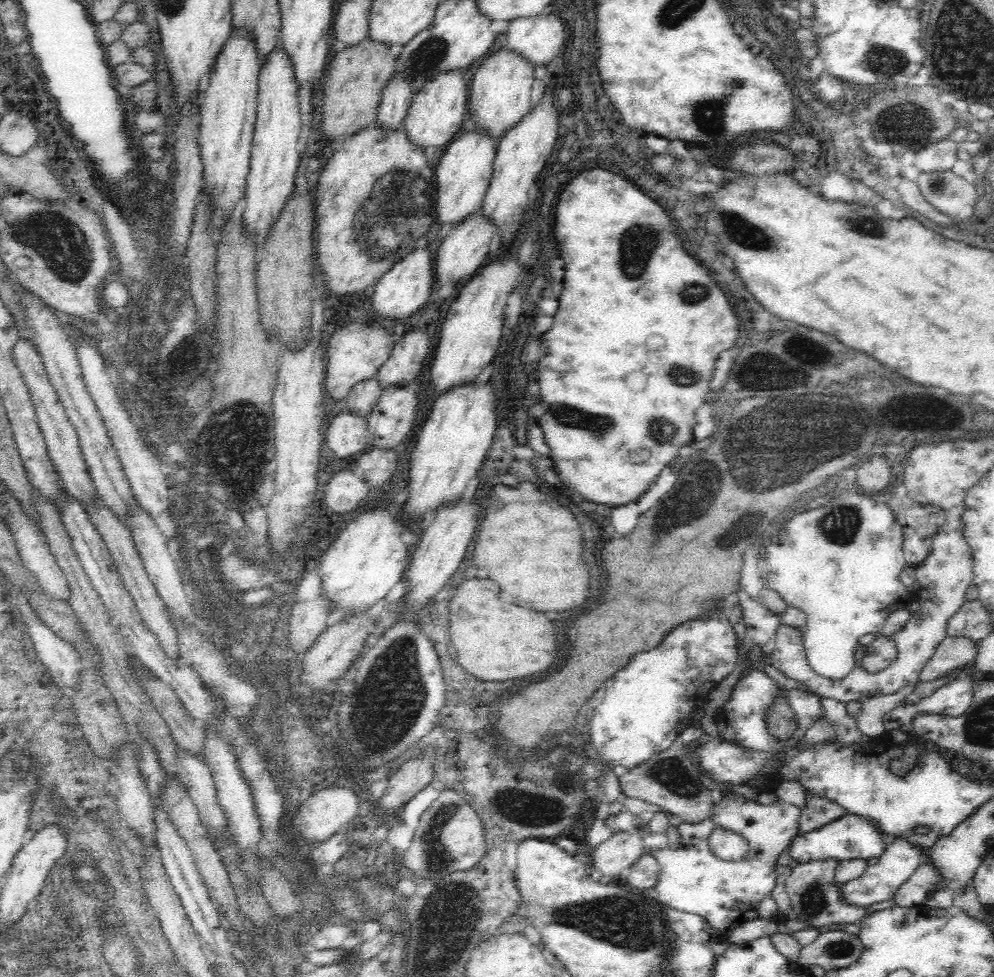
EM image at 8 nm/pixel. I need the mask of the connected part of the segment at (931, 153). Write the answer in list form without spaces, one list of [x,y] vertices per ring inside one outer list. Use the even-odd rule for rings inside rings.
[[[949,138],[929,144],[915,153],[914,164],[921,174],[948,172],[957,160],[955,144]]]

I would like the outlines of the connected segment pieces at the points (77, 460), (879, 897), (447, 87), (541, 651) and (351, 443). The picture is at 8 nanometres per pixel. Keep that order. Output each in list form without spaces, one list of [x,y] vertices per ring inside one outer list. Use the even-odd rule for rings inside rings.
[[[20,337],[11,348],[11,359],[14,361],[24,382],[24,387],[28,389],[28,395],[30,395],[34,404],[36,421],[48,448],[50,462],[56,468],[65,490],[74,497],[78,497],[78,501],[84,505],[84,510],[87,510],[89,500],[93,497],[93,482],[84,463],[74,427],[68,421],[68,416],[64,411],[64,407],[62,407],[62,403],[60,403],[60,399],[58,399],[58,395],[56,395],[56,390],[50,385],[48,375],[38,353],[32,348],[29,341]]]
[[[895,835],[894,841],[887,844],[884,852],[879,856],[878,864],[869,866],[862,876],[842,884],[840,888],[843,900],[856,905],[859,909],[873,903],[890,900],[896,888],[902,882],[906,882],[916,868],[921,866],[923,856],[920,852],[920,848],[910,843],[906,835]]]
[[[442,72],[434,76],[413,98],[410,110],[403,122],[408,142],[426,152],[437,150],[439,156],[460,132],[468,112],[468,75],[462,72]]]
[[[468,578],[461,582],[448,605],[448,634],[458,662],[478,680],[502,682],[546,670],[554,660],[554,626],[552,622],[528,608],[504,604],[498,598],[498,586],[492,580]]]
[[[344,410],[336,416],[324,434],[324,441],[334,452],[336,460],[348,460],[365,452],[369,443],[366,420]]]

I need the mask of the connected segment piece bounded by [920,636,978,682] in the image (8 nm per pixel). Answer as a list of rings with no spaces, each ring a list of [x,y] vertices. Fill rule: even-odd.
[[[948,637],[936,650],[932,660],[925,664],[920,682],[932,682],[942,675],[962,669],[972,660],[977,651],[976,641],[970,637]]]

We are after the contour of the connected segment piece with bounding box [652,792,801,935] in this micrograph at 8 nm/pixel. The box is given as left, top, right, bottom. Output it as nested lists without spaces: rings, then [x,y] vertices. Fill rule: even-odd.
[[[730,792],[712,807],[706,820],[700,821],[698,824],[682,821],[678,829],[683,845],[676,850],[666,847],[665,849],[654,849],[652,852],[652,855],[658,859],[660,866],[660,876],[652,889],[656,893],[658,902],[662,906],[682,913],[702,915],[706,917],[710,925],[725,935],[741,923],[758,918],[758,902],[764,898],[765,894],[770,893],[776,884],[778,858],[790,848],[792,841],[801,834],[800,825],[798,825],[800,814],[801,808],[794,804],[782,803],[778,799],[770,804],[762,804],[758,800],[754,801],[754,799]],[[716,828],[739,834],[747,844],[746,854],[733,861],[727,861],[715,855],[709,847],[708,840]]]

